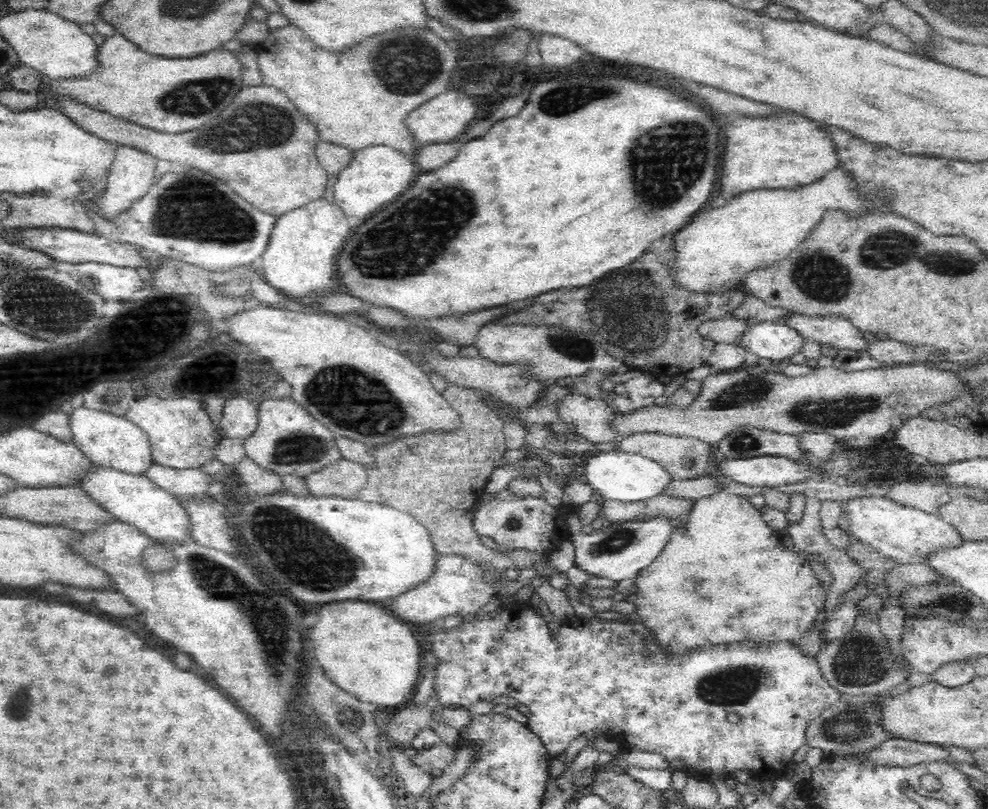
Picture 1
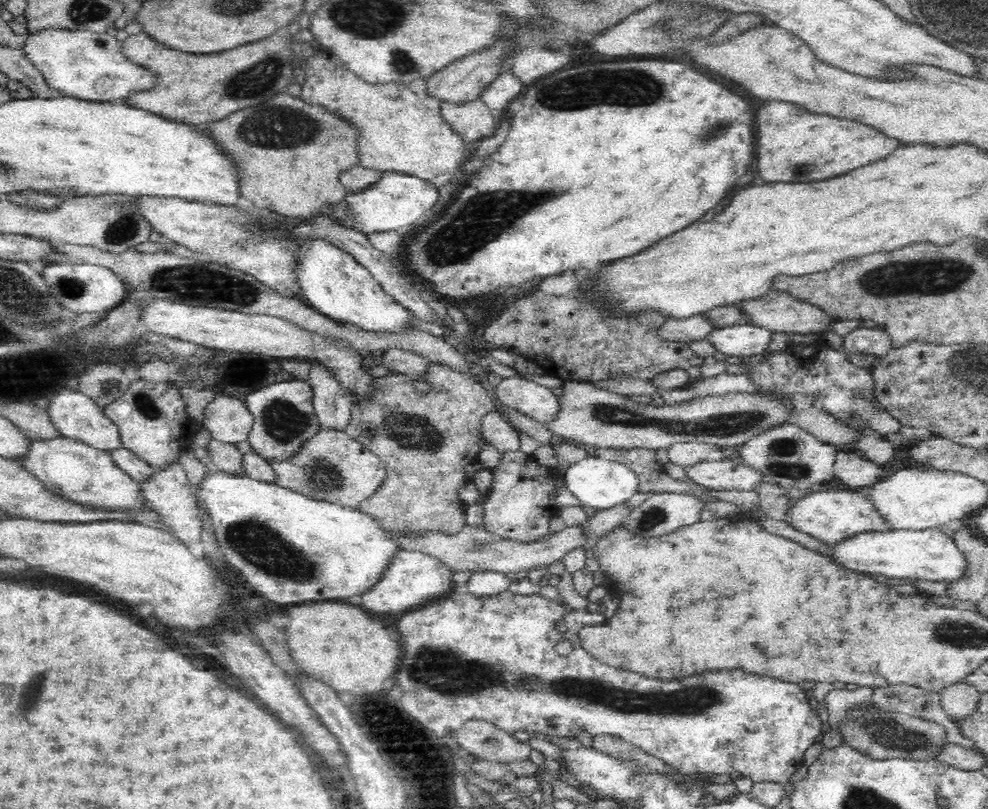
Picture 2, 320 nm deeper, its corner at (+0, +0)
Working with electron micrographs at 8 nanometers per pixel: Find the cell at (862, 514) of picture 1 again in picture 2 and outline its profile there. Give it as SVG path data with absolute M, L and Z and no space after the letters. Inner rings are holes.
M816 488L811 494L795 500L788 513L790 524L794 528L824 541L829 546L839 545L858 534L892 530L892 523L880 513L874 499L865 492Z

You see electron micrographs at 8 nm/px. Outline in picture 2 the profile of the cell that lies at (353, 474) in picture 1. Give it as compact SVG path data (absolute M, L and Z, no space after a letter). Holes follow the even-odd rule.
M324 430L304 442L303 449L292 459L284 462L270 462L274 467L278 482L284 488L308 495L310 498L324 499L342 506L356 506L366 500L384 480L386 467L370 450L360 446L354 438L339 430Z

